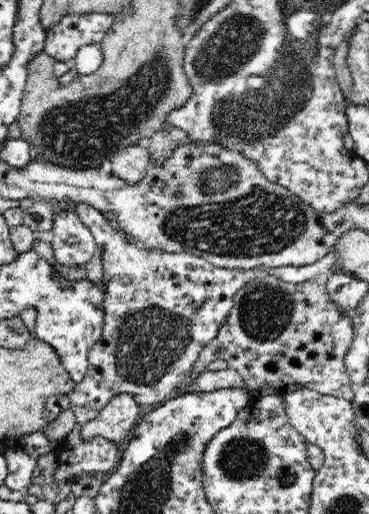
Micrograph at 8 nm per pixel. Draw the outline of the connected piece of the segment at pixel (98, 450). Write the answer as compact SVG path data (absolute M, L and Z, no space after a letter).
M74 202L75 208L74 211L79 215L81 222L92 232L92 235L95 238L95 242L97 243L97 247L103 247L103 279L105 279L105 296L103 296L103 308L105 310L105 318L104 318L104 326L103 331L100 334L99 340L92 346L91 350L88 352L88 369L85 373L84 379L81 382L76 383L73 386L73 390L68 392L67 396L69 397L69 408L76 414L76 427L63 438L64 444L59 446L59 448L53 450L57 456L58 467L55 470L54 478L58 480L69 480L73 481L76 478L79 478L81 475L85 474L94 474L100 476L107 476L109 472L111 472L114 466L117 466L117 461L119 458L119 448L114 442L107 441L103 437L93 438L90 441L85 441L85 439L81 439L81 428L85 427L87 422L93 421L93 418L97 418L97 415L101 412L101 409L104 409L105 406L108 405L108 402L111 401L114 397L117 397L117 394L127 393L130 394L137 401L137 404L145 404L145 406L157 407L161 405L169 398L171 398L173 394L173 389L181 383L181 380L185 378L185 374L189 374L189 370L192 370L192 366L194 362L197 362L198 356L200 352L203 350L204 346L208 345L208 342L211 342L213 338L217 336L217 333L220 332L221 328L225 326L228 322L227 318L229 316L229 312L233 308L233 296L239 292L239 290L243 289L246 285L249 285L249 282L257 281L259 276L274 276L283 282L288 282L289 284L301 284L301 282L307 282L310 279L319 279L322 278L324 272L332 267L333 263L336 263L336 259L327 254L323 256L317 263L307 264L305 266L281 266L279 268L266 268L262 271L255 271L255 269L251 269L248 272L245 270L231 270L225 268L217 268L213 266L209 261L205 258L201 258L199 256L193 256L187 253L174 254L169 252L164 252L164 250L160 249L152 249L148 250L142 248L140 244L133 243L125 234L119 233L119 229L117 225L108 221L105 218L105 214L101 211L95 209L95 207L89 205L89 203L83 202Z

